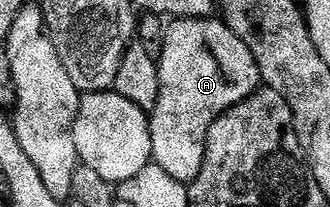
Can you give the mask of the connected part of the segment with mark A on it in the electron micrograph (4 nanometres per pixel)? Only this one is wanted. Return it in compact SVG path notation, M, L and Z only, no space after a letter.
M220 18L212 19L173 19L165 29L163 55L159 62L159 97L155 109L149 115L149 132L151 133L152 162L163 169L163 173L175 177L175 181L190 184L199 177L199 169L203 169L205 142L209 136L211 125L227 109L251 97L262 86L259 65L231 33L231 29Z

